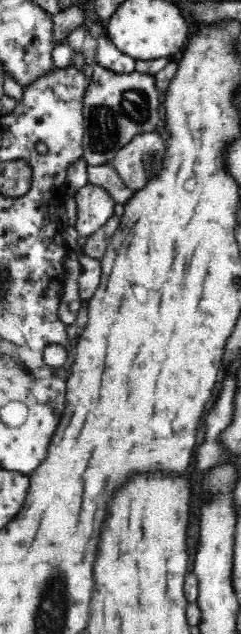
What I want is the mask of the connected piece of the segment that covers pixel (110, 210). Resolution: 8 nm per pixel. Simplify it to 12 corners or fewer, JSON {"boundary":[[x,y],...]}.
{"boundary":[[89,182],[71,192],[74,229],[90,237],[117,212],[108,191]]}

